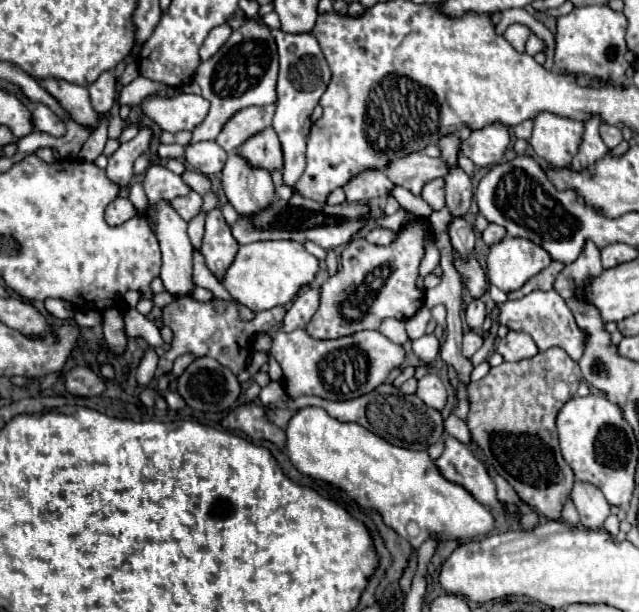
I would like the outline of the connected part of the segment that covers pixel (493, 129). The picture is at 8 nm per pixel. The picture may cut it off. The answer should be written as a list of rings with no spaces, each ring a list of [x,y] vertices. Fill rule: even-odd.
[[[491,123],[483,129],[477,129],[461,145],[461,151],[477,165],[497,165],[509,147],[509,129],[503,123]]]

